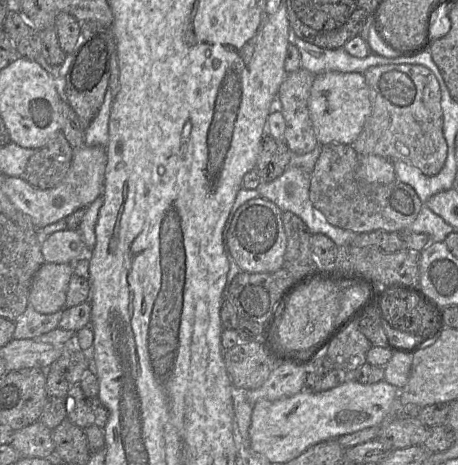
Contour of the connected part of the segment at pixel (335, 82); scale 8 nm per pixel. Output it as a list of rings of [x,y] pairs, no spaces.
[[[359,72],[316,74],[308,98],[308,111],[318,144],[352,145],[371,113],[370,90]]]

